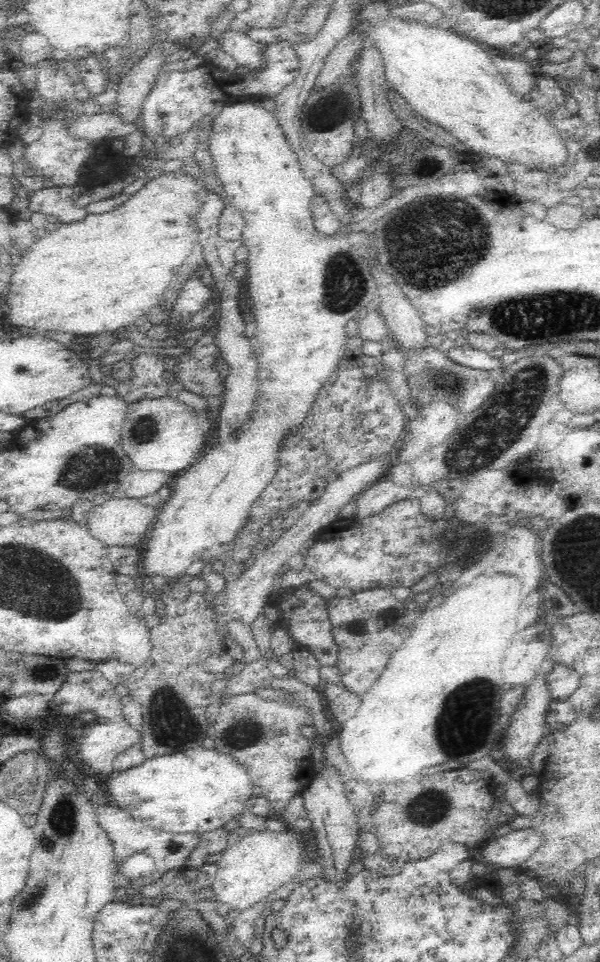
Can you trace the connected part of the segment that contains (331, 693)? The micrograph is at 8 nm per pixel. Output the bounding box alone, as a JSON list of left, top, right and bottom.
[316,676,361,724]

